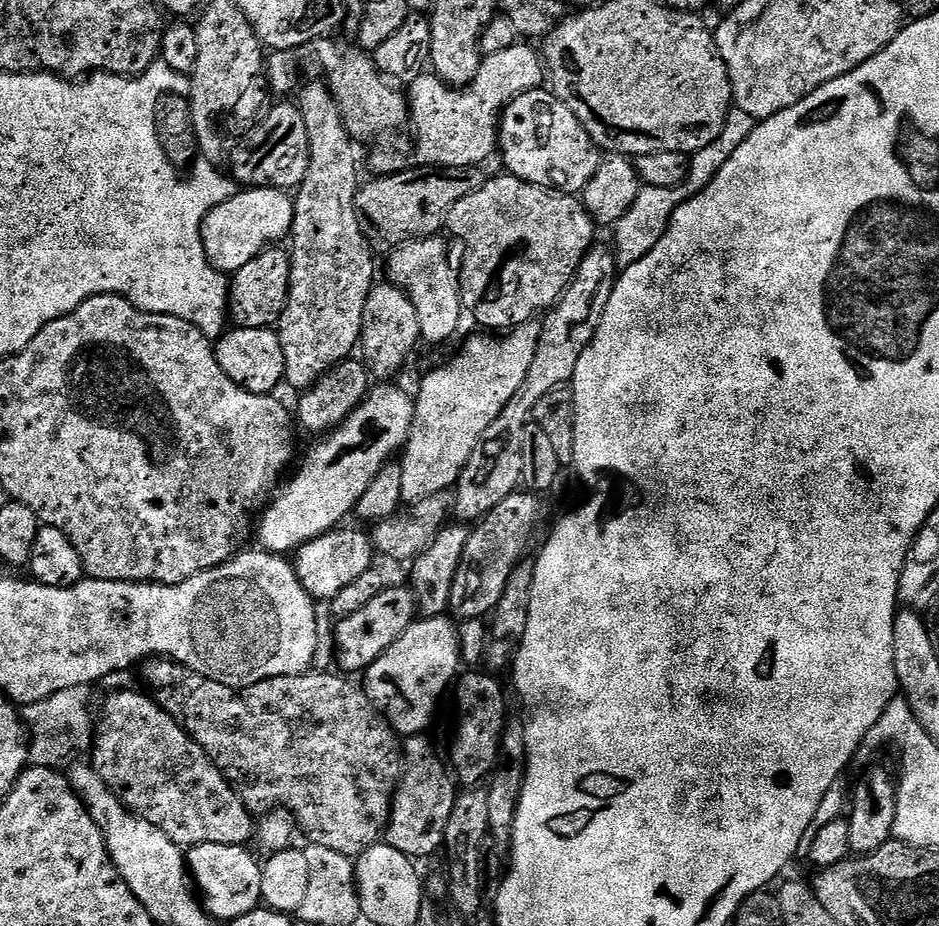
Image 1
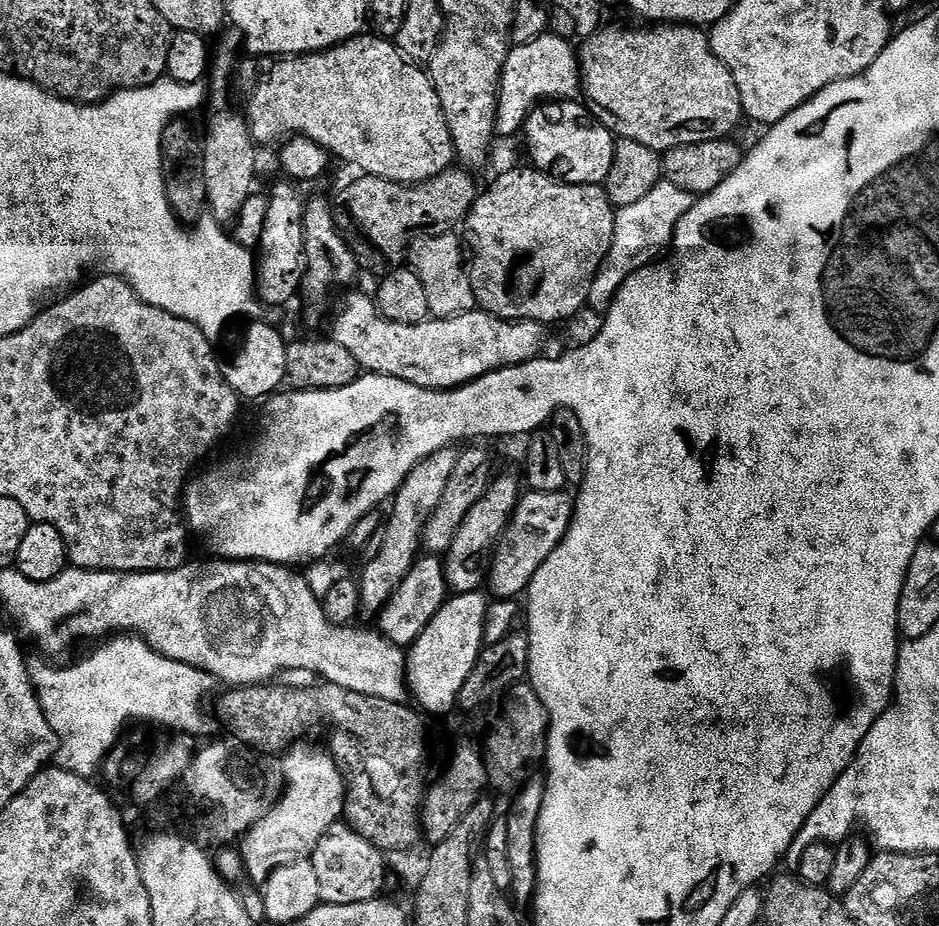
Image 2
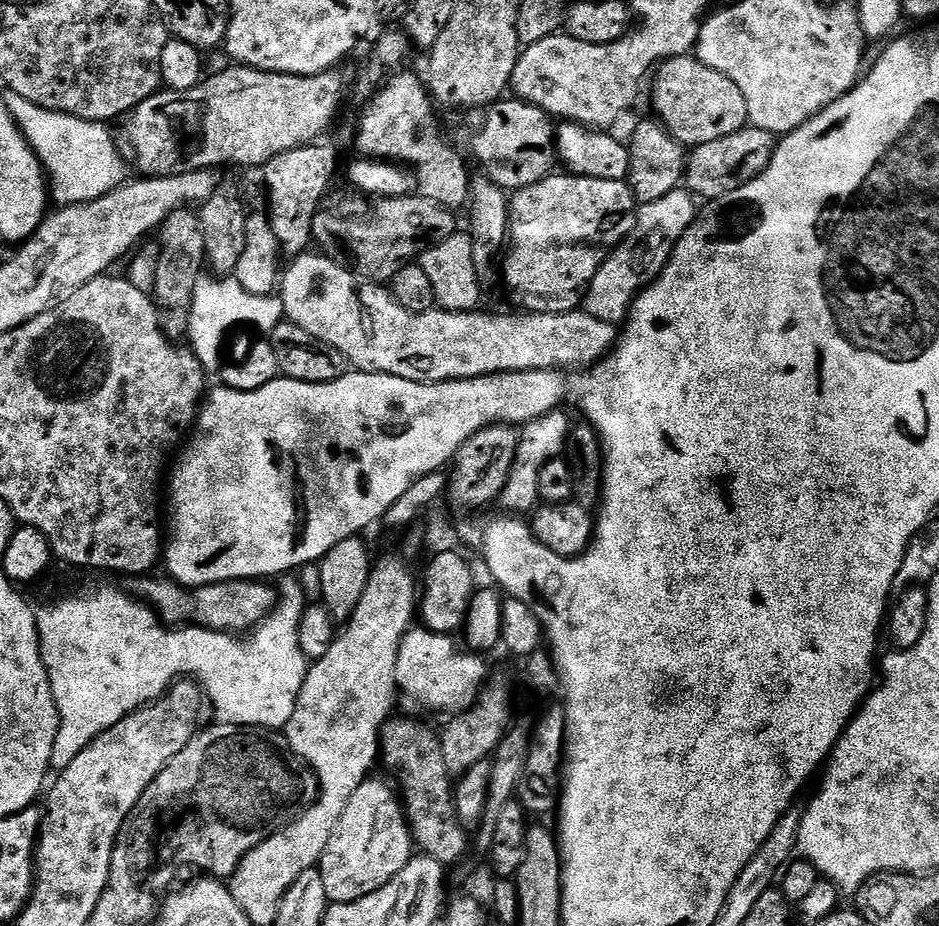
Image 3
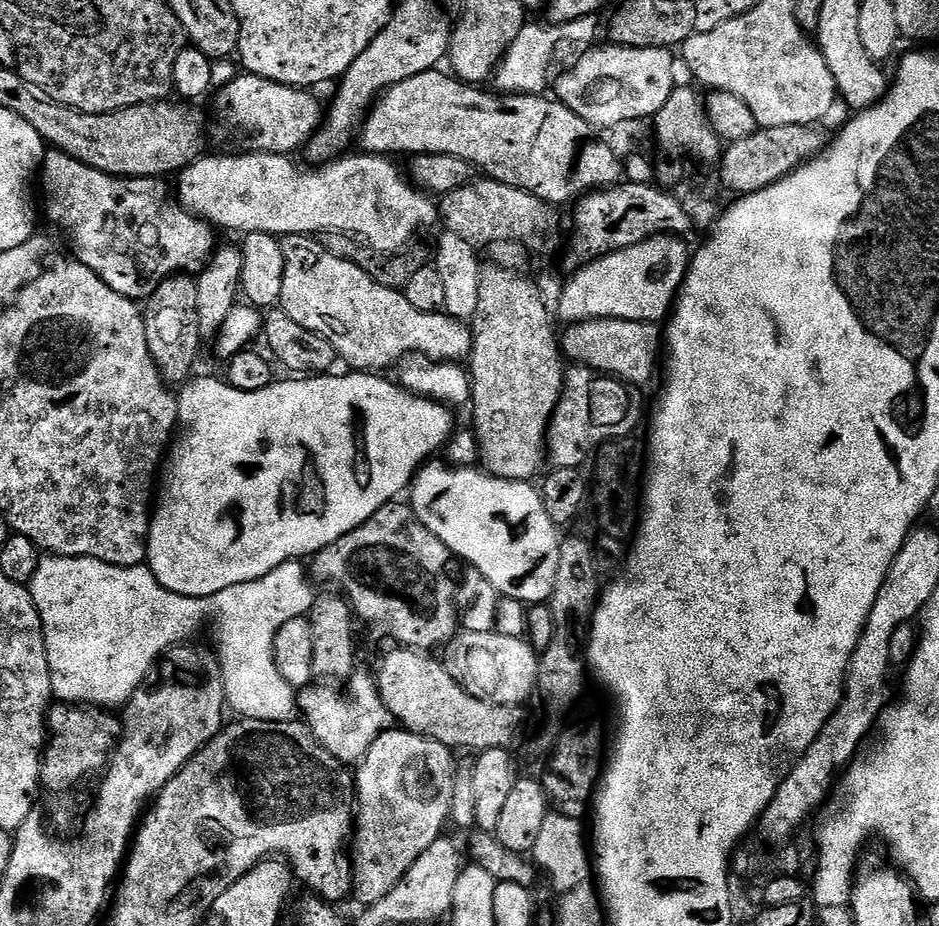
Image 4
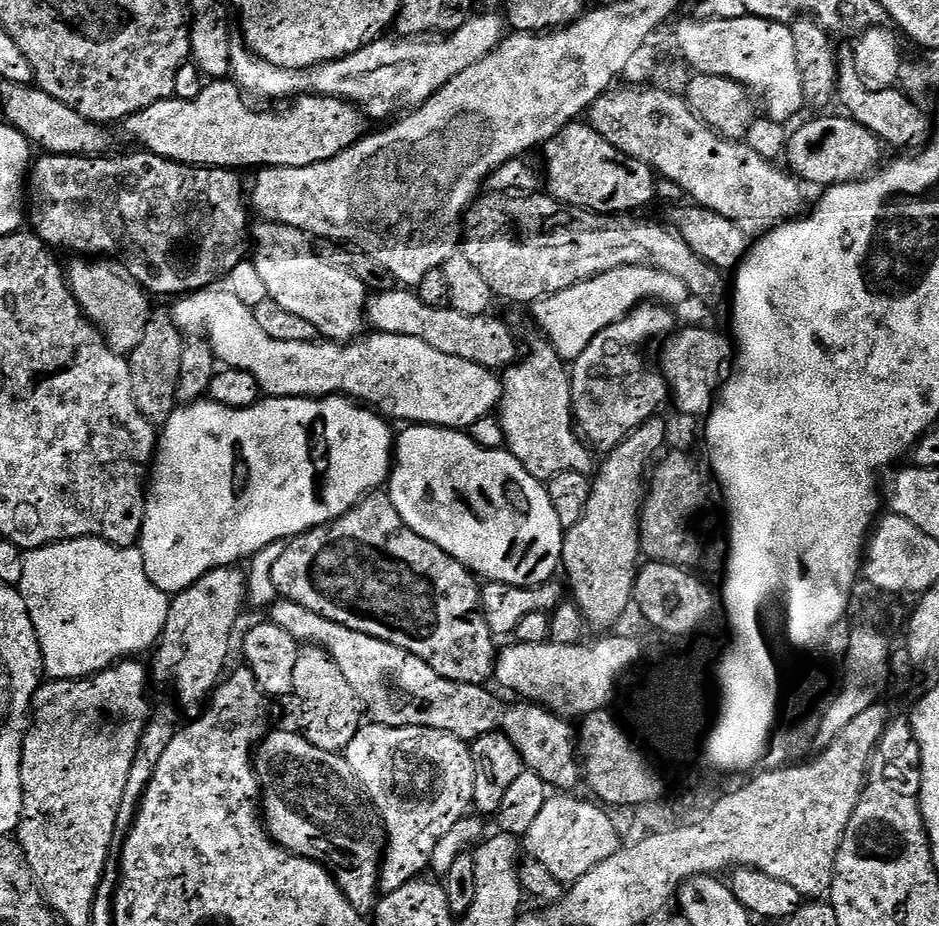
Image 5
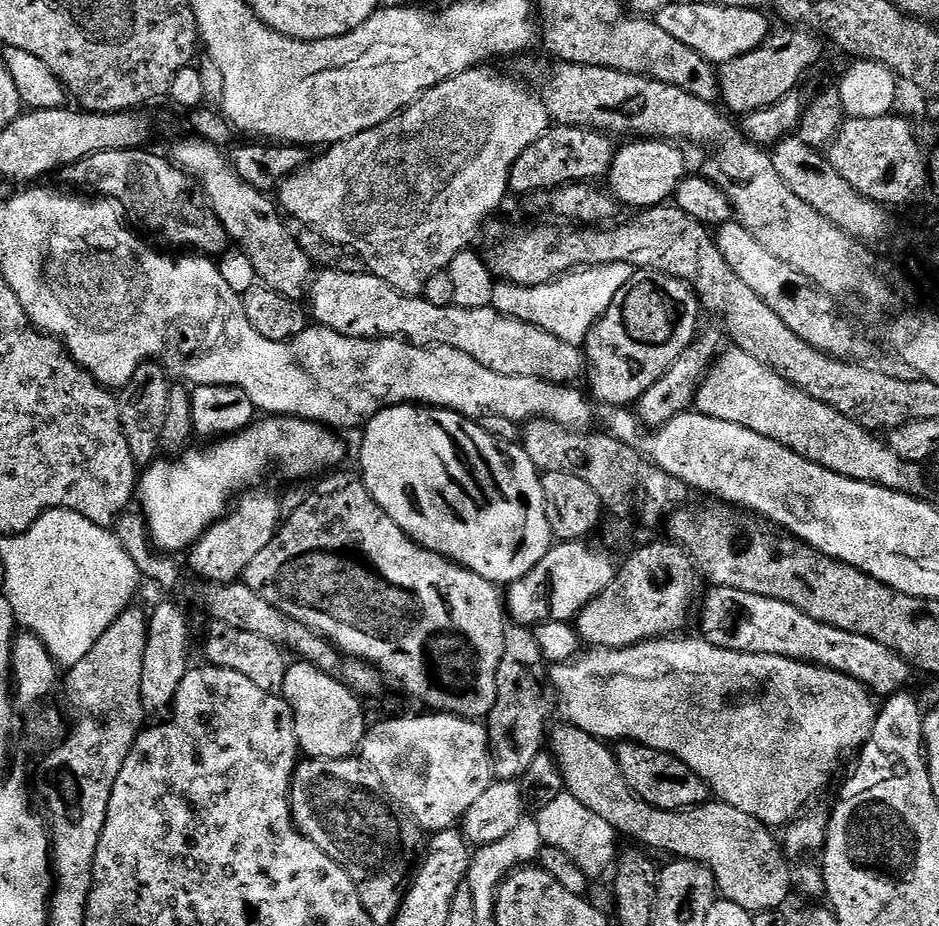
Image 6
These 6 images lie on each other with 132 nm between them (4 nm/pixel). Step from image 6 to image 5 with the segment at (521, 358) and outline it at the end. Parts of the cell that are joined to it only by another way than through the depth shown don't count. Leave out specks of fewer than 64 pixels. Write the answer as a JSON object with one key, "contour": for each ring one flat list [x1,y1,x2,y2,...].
{"contour":[[415,291,380,292,371,297,366,309,366,320,377,332,389,332,395,336,409,336,426,342,426,346,434,346,434,350,442,350,442,354,450,354,454,358,466,358,466,362,474,362,483,368,503,370,516,363,516,336,493,314,471,316,462,314,451,308,426,306]]}

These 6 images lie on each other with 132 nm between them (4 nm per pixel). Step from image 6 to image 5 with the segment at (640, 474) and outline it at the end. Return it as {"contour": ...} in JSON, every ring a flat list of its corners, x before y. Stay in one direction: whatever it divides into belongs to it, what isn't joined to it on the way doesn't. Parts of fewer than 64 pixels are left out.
{"contour":[[539,338,528,348,528,353,521,355,516,363,503,369,502,387,498,415,500,425,504,431,504,442,507,451,511,452,518,462,535,480,547,482,558,474,577,472,591,477,594,472,594,452,582,439,577,426,576,418,572,414,572,377,569,365,556,352,556,347,548,343,547,339]]}

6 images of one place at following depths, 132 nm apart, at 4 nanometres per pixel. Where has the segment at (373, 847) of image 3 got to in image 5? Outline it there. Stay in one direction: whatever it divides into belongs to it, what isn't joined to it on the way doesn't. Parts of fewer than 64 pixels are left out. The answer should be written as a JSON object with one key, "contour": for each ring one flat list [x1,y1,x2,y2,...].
{"contour":[[365,722,360,725,358,734,354,734,350,746,344,749,342,755,384,821,386,847,384,859,380,862,380,892,393,892,429,871,434,846,442,842,443,836,454,827,454,822,469,815,474,798,472,749,454,734,442,730,391,728,385,724]]}

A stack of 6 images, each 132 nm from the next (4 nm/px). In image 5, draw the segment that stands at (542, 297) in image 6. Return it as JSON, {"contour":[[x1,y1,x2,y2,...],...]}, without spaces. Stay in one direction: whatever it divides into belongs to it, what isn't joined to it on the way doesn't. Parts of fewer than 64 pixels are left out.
{"contour":[[619,268,578,286,570,286,570,290,545,296,531,305,530,312,536,315,537,326,545,332,541,333,548,343,556,347,557,354,566,362,571,362,580,357,582,350,594,342,599,332,621,320,636,305,659,302,665,306,677,306,689,296,682,278,674,278,674,274,660,272,657,268]]}

